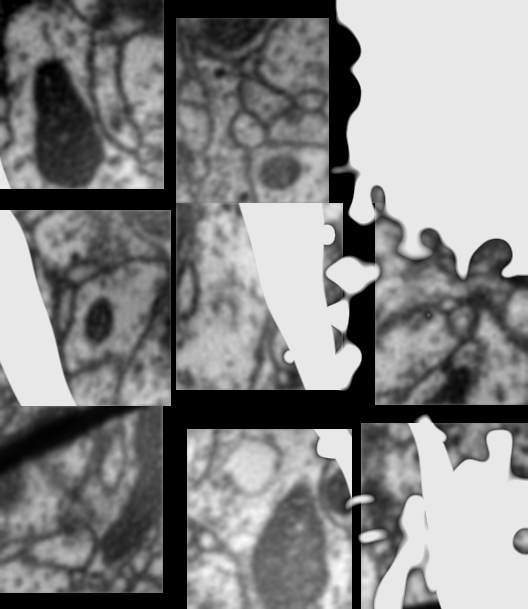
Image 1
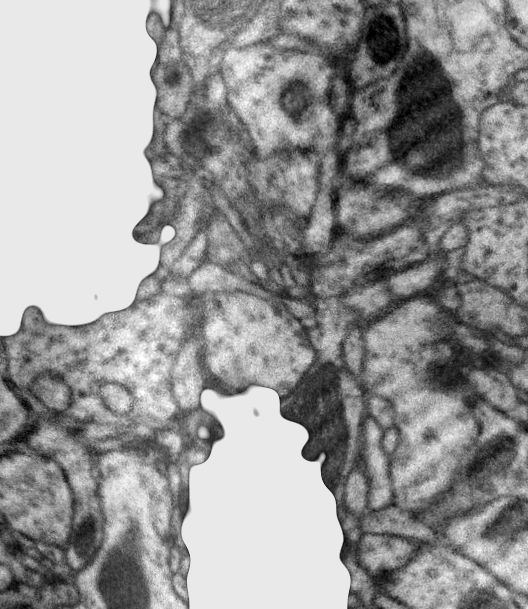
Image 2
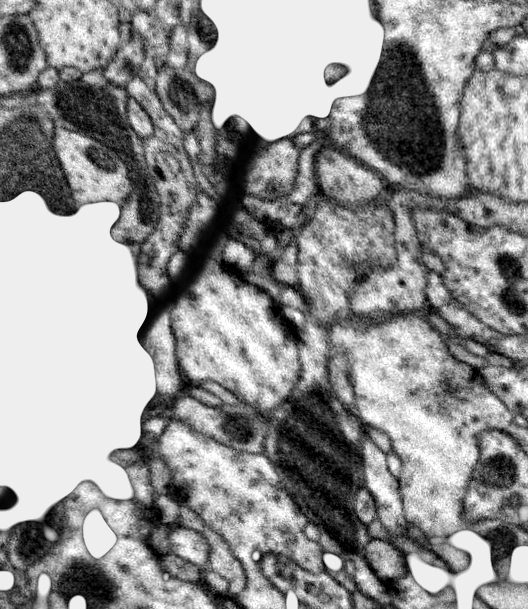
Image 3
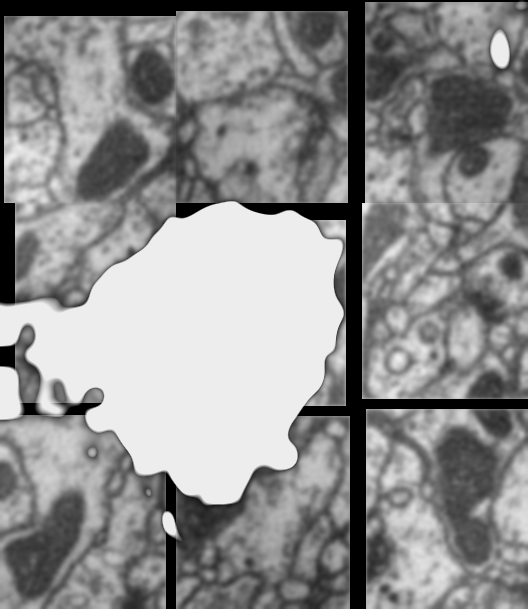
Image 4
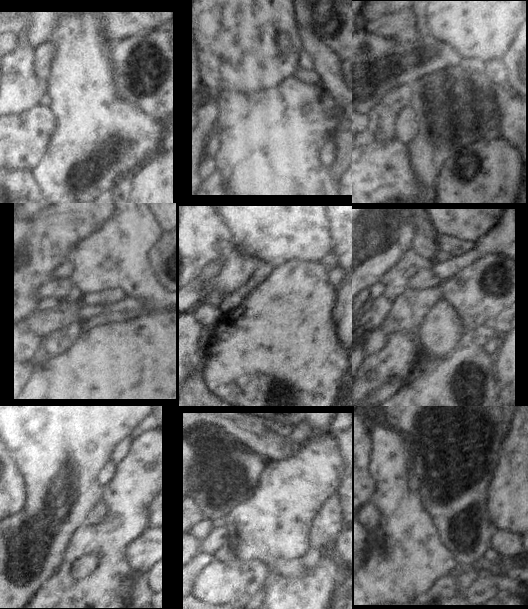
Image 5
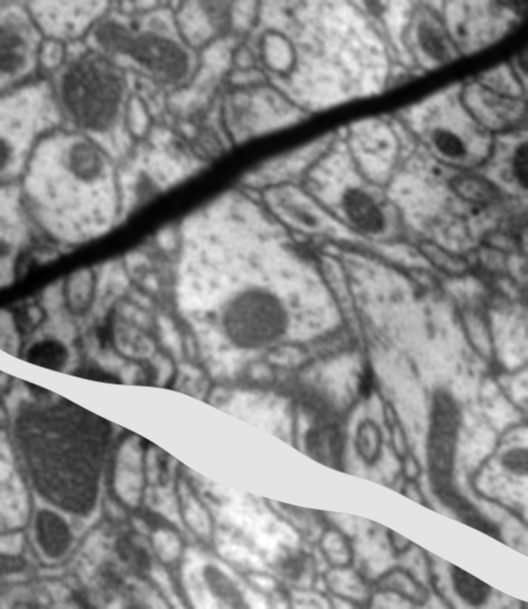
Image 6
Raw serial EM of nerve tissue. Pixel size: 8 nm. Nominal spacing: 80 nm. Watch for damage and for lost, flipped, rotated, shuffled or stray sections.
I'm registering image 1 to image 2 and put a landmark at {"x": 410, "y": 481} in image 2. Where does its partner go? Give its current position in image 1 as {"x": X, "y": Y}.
{"x": 63, "y": 469}

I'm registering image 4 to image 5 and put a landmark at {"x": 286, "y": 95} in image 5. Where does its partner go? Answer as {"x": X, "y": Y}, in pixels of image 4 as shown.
{"x": 269, "y": 107}

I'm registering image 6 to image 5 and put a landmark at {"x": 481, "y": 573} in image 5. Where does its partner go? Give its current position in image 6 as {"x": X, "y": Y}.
{"x": 35, "y": 581}

